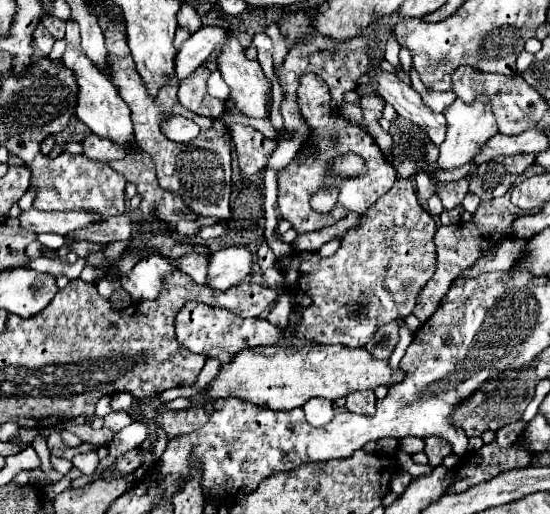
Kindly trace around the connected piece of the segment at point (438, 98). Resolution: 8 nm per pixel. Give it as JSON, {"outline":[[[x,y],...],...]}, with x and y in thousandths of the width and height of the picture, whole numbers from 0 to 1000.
{"outline":[[[747,134],[747,169],[765,185],[765,193],[769,193],[769,200],[787,216],[787,220],[802,220],[809,208],[816,208],[827,193],[831,193],[831,185],[824,181],[824,177],[813,177],[813,181],[805,181],[805,177],[780,177],[769,161],[765,161],[765,154],[758,150],[758,142],[755,142],[755,134]]]}

